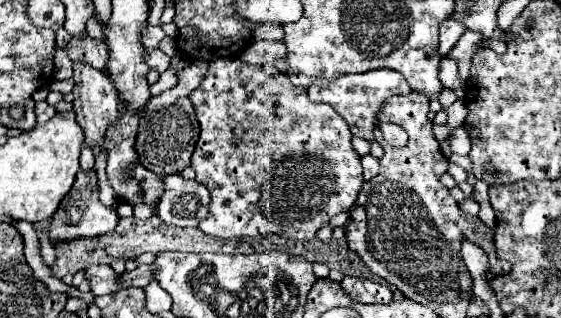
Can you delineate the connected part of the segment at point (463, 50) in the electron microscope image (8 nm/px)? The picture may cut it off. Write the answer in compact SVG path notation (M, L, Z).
M467 30L459 42L455 44L455 50L449 54L451 58L455 58L459 62L459 78L467 80L469 78L469 68L471 68L471 56L475 54L477 44L483 42L483 38L479 38L479 34L471 34L471 30Z

